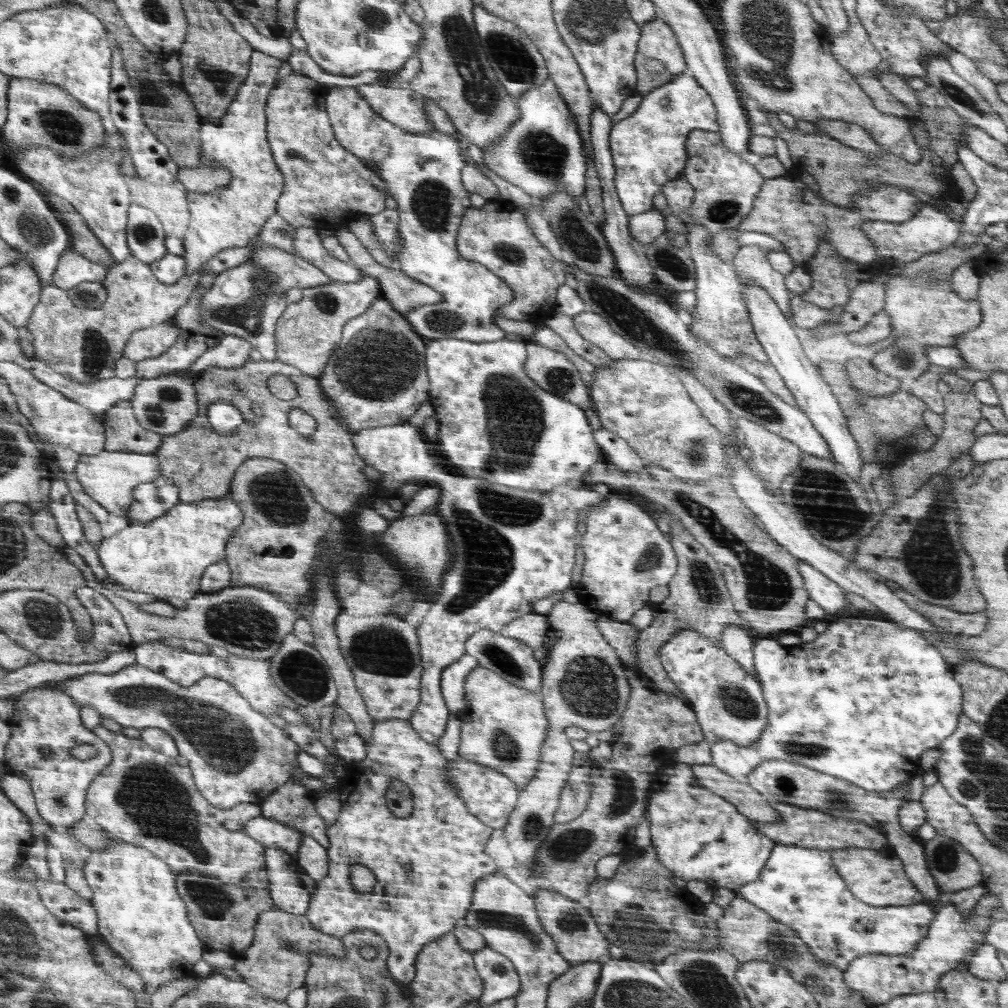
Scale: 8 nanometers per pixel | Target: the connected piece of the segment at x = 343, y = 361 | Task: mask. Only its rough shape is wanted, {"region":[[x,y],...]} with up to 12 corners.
{"region":[[380,295],[318,376],[354,434],[429,401],[426,344]]}

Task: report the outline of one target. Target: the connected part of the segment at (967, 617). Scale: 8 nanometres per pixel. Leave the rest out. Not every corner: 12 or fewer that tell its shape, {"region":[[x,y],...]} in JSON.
{"region":[[891,586],[901,601],[952,635],[986,630],[984,612],[961,613]]}

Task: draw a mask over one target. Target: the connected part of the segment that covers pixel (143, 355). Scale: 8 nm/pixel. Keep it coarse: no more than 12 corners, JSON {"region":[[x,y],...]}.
{"region":[[175,324],[139,330],[125,356],[139,363],[162,357],[181,338]]}

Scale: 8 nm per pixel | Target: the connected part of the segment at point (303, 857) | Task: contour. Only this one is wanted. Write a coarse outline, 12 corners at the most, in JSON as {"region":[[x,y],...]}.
{"region":[[304,834],[296,852],[301,870],[316,882],[329,872],[329,856]]}

